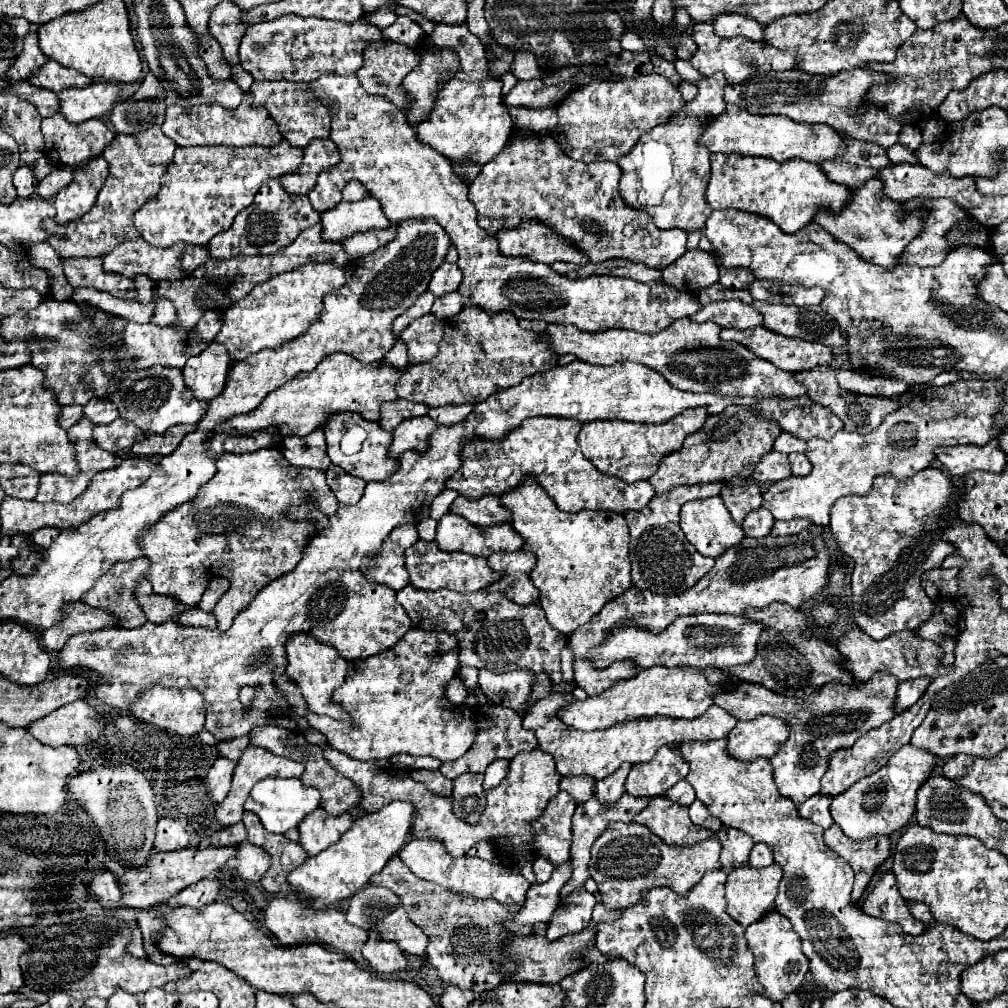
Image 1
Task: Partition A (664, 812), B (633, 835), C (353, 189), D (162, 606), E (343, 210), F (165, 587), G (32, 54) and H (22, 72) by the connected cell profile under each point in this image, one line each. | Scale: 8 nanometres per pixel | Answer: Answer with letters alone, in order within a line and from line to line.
A
B
C
D
E
F
G H

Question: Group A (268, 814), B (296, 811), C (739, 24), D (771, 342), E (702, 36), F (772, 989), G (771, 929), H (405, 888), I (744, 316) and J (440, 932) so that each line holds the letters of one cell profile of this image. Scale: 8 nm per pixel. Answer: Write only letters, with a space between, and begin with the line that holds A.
A B
C
D
E
F G
H J
I

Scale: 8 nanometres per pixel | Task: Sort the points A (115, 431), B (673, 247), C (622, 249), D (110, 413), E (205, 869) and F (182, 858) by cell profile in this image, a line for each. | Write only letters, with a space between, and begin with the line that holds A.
A
B C
D
E F

